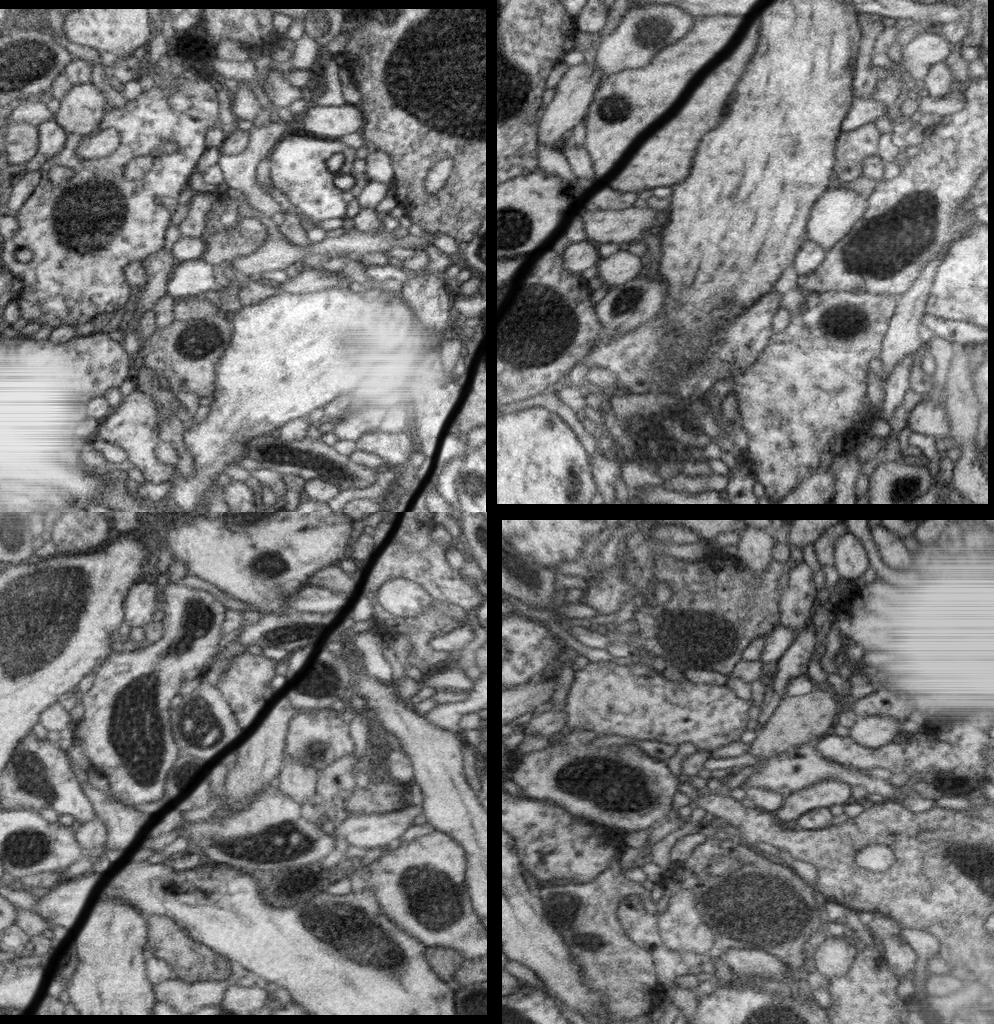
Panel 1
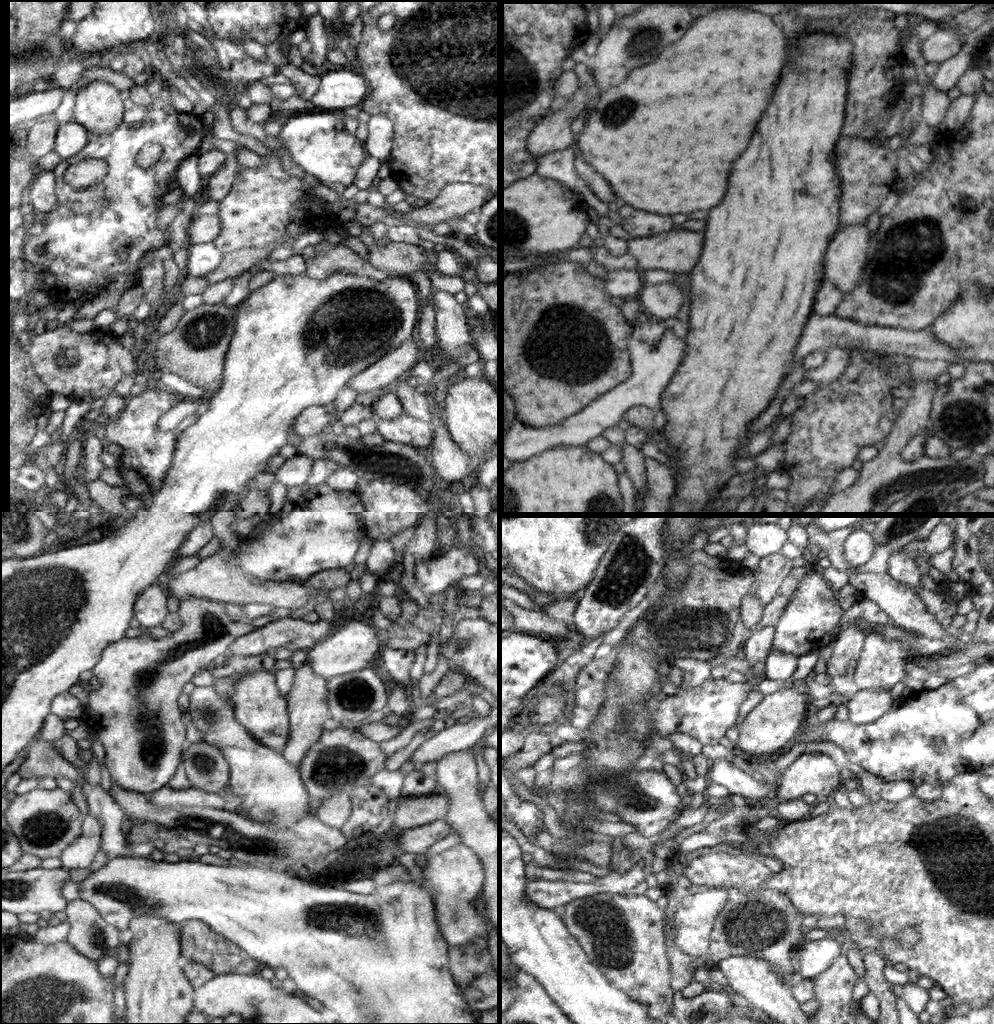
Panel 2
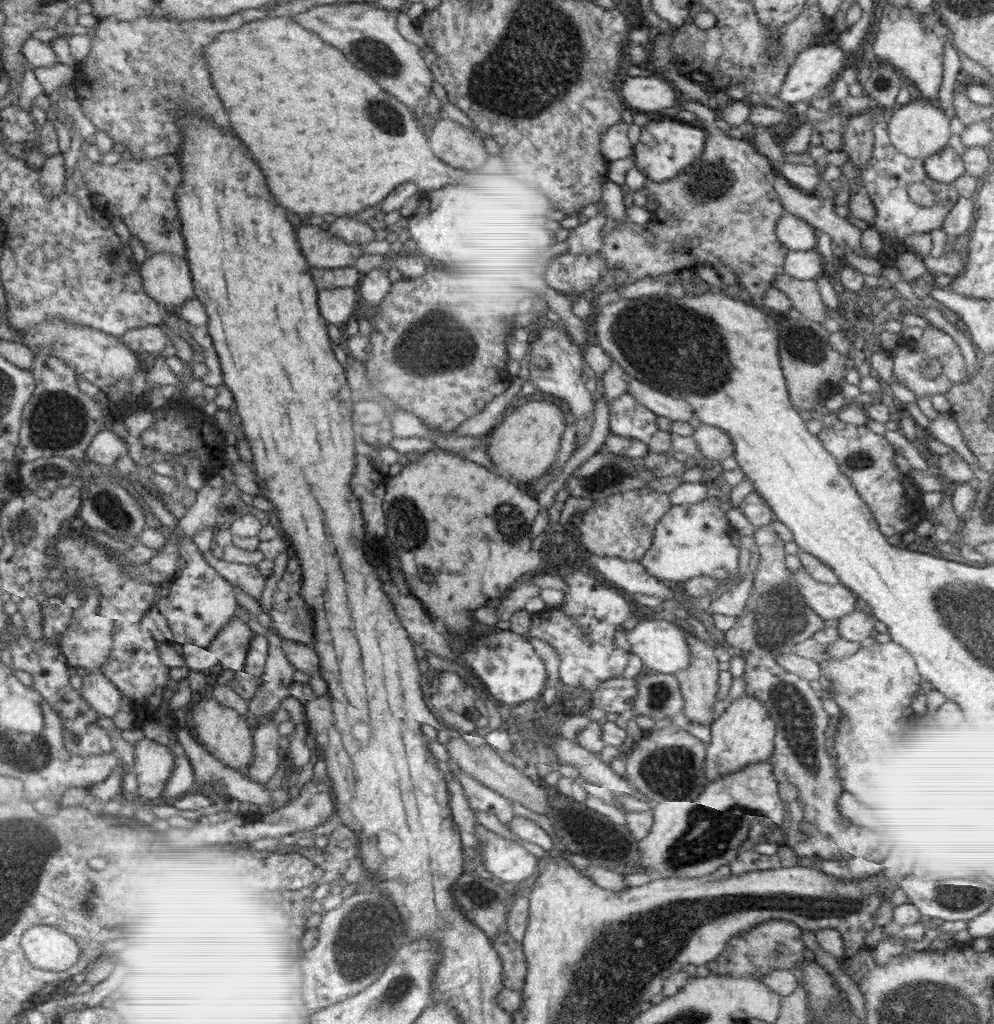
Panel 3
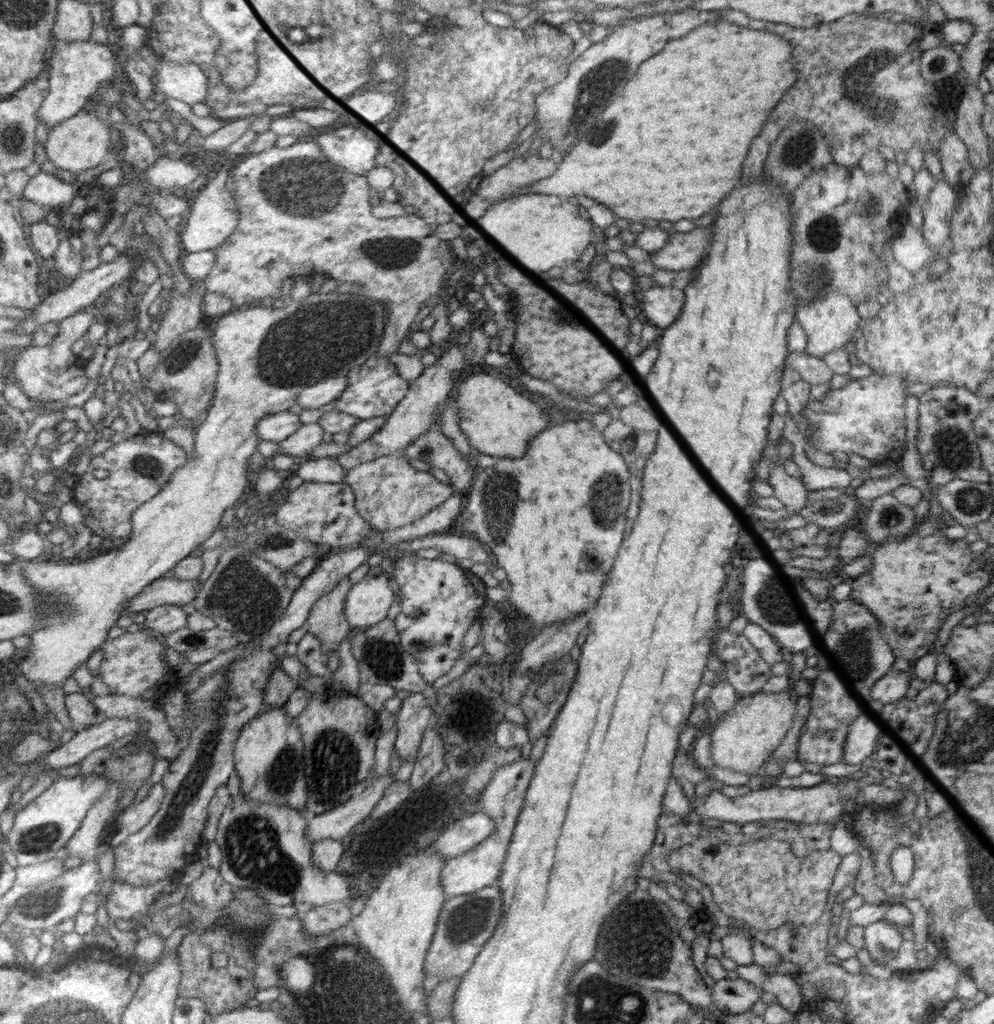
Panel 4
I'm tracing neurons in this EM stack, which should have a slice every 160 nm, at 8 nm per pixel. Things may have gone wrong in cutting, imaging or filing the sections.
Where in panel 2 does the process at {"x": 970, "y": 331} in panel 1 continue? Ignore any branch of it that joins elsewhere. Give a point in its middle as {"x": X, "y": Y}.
{"x": 821, "y": 332}

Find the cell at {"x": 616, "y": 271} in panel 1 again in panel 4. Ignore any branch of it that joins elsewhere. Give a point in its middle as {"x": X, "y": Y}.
{"x": 662, "y": 305}

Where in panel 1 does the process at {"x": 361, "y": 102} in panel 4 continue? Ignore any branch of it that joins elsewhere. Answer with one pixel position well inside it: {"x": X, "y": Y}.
{"x": 322, "y": 122}

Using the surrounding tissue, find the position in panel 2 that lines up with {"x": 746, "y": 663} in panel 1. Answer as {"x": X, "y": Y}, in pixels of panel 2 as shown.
{"x": 734, "y": 651}

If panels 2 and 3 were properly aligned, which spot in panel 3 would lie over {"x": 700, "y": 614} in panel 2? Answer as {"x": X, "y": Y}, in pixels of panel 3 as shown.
{"x": 306, "y": 605}

